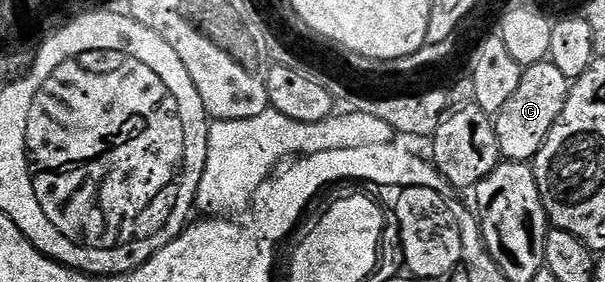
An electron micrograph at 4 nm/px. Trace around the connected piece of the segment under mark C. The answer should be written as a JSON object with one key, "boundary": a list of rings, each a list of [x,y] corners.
{"boundary":[[[551,62],[530,64],[524,68],[522,82],[518,82],[518,90],[502,106],[500,112],[495,113],[494,121],[500,147],[500,155],[505,161],[519,160],[532,162],[546,142],[551,127],[558,121],[566,105],[570,81],[558,66]]]}

